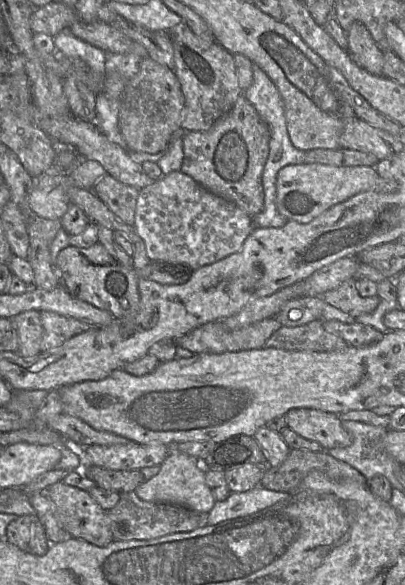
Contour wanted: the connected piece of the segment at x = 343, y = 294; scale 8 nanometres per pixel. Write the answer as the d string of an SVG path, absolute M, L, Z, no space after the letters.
M357 279L344 281L336 289L323 295L325 302L356 318L376 310L381 299L378 295L363 297L357 289Z

